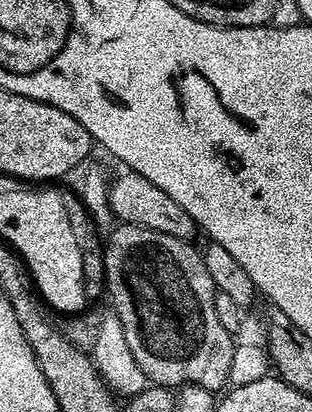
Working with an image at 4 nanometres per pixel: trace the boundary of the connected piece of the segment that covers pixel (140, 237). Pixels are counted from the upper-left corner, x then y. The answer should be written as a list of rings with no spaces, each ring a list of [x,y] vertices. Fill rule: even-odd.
[[[124,223],[116,227],[104,242],[105,288],[146,382],[224,390],[229,385],[235,337],[215,315],[218,292],[201,258],[201,249],[193,241],[175,239],[175,235],[163,235],[163,231]]]

